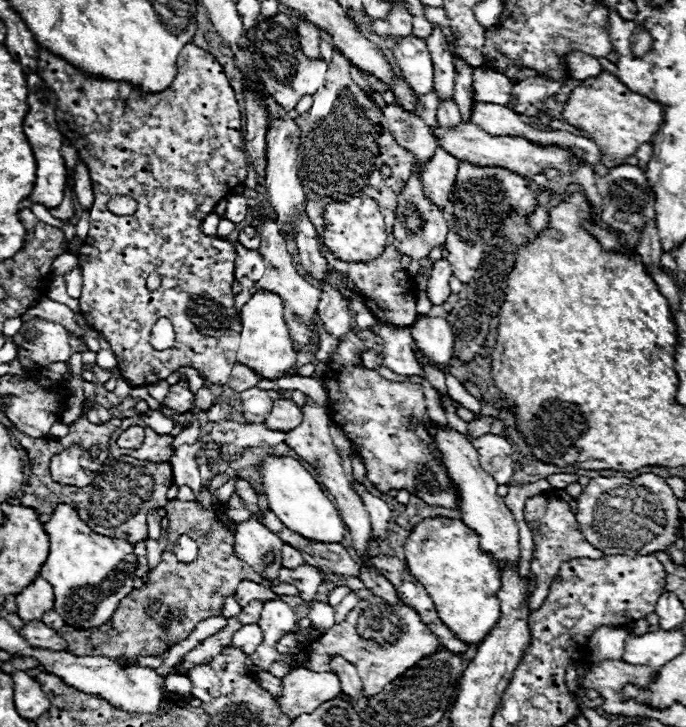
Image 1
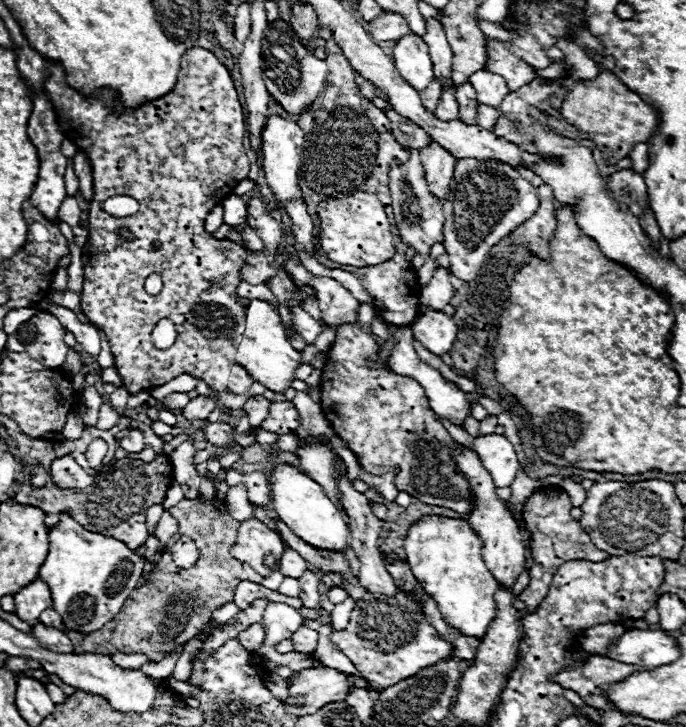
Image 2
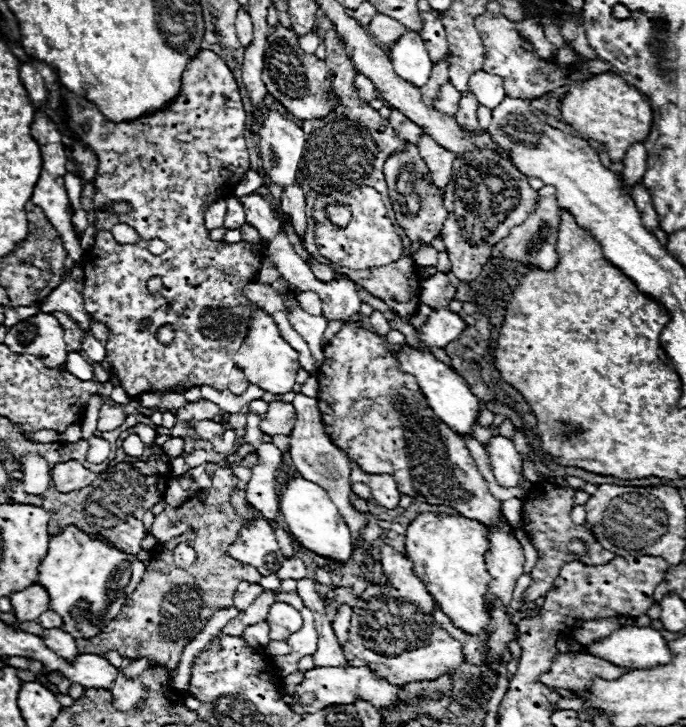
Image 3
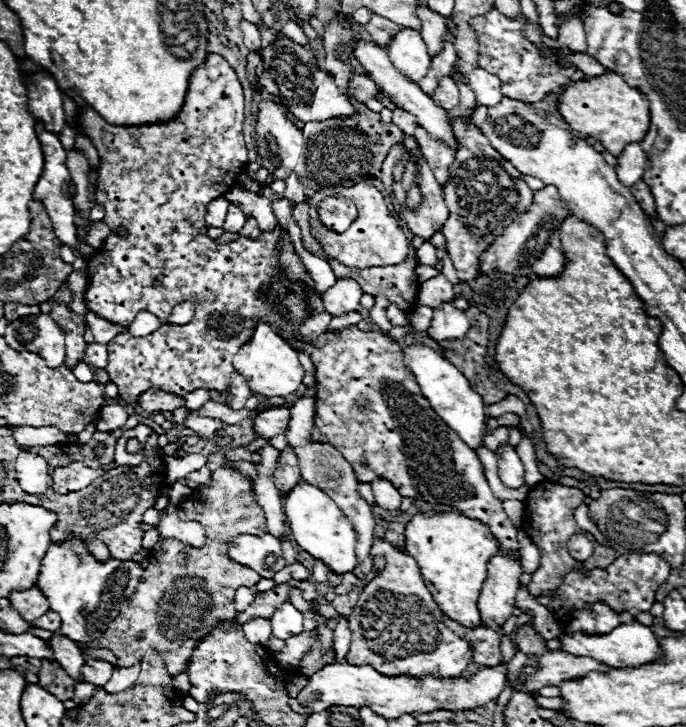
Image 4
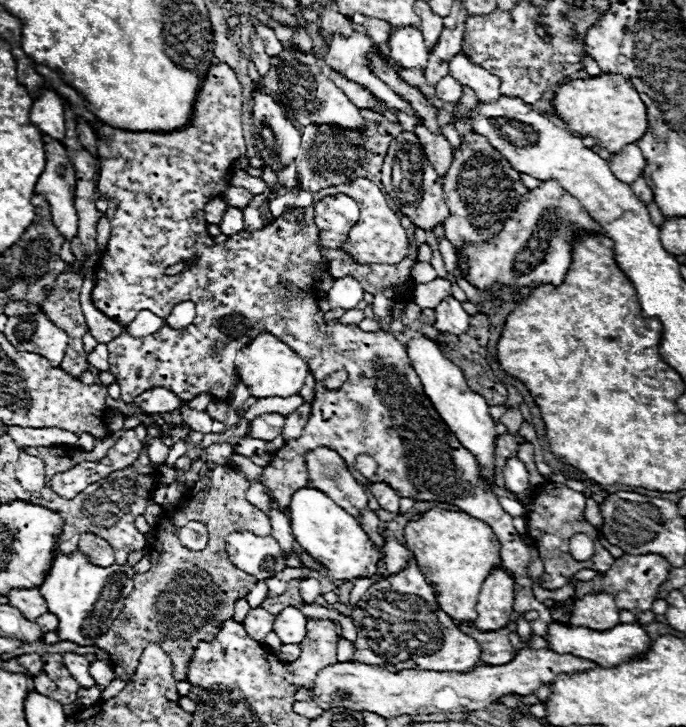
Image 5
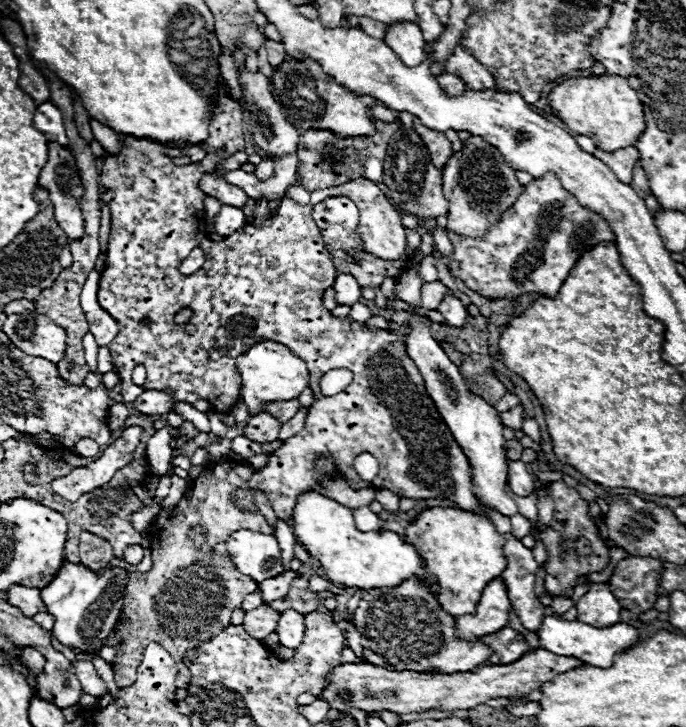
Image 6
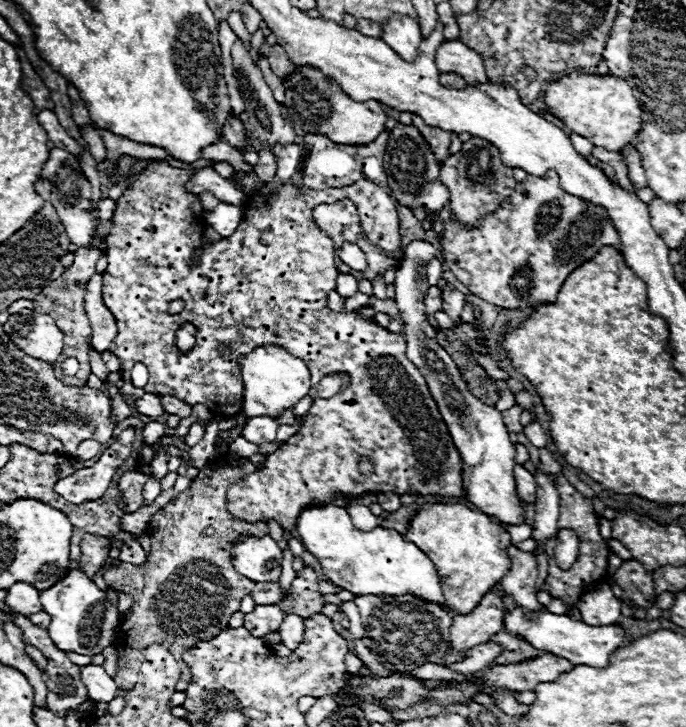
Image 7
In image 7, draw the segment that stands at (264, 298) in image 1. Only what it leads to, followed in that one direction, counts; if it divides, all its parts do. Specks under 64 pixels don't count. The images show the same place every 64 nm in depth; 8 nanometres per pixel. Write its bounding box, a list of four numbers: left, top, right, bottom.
[240,344,310,416]

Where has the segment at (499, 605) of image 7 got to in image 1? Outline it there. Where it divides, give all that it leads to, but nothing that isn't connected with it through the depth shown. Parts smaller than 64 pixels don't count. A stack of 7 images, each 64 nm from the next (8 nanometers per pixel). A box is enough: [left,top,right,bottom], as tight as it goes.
[428,424,520,570]

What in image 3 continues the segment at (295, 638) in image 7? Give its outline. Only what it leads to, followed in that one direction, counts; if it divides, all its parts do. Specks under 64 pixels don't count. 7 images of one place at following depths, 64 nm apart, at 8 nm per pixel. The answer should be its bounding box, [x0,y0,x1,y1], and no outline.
[266,602,302,640]

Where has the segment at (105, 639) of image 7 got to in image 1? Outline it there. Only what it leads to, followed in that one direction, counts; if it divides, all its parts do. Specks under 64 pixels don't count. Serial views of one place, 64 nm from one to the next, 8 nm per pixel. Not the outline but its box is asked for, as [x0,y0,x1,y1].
[40,504,138,628]

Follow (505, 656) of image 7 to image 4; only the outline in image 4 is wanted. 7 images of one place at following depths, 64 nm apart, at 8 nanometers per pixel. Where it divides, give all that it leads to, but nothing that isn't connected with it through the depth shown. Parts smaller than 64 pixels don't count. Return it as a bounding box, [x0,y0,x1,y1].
[442,616,502,666]

